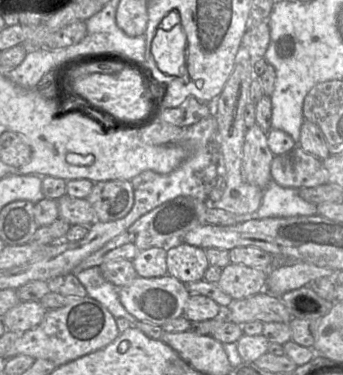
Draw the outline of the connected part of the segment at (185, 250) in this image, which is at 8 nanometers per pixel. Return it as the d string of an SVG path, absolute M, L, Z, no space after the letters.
M181 242L167 249L168 274L184 284L201 281L209 267L203 248Z

